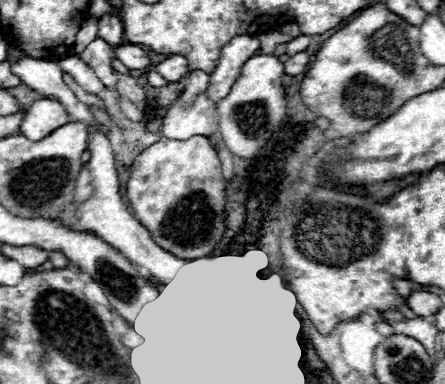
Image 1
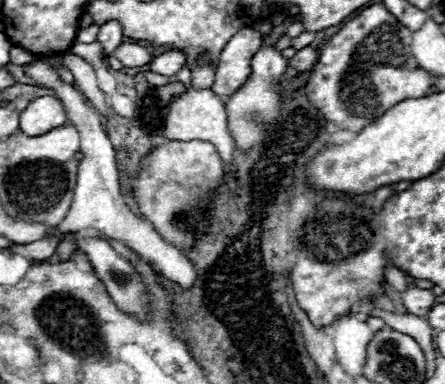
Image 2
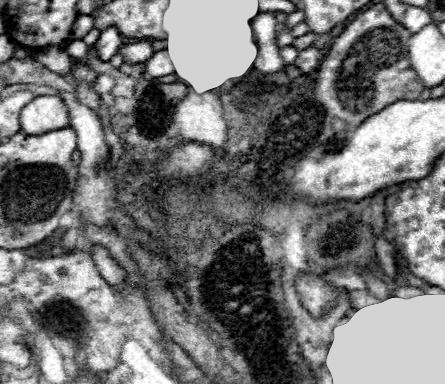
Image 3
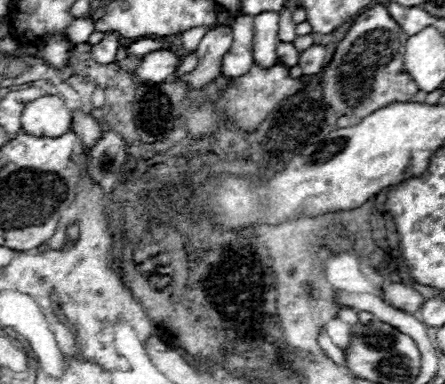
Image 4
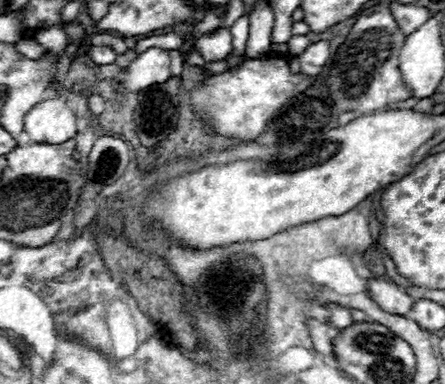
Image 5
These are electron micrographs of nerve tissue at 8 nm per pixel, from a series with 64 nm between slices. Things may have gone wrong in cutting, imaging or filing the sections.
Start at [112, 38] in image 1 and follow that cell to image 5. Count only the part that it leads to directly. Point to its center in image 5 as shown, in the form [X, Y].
[103, 57]

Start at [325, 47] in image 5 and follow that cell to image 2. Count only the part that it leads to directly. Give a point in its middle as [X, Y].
[305, 59]

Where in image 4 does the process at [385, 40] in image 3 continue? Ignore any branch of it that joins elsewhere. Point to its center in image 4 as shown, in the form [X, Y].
[367, 73]

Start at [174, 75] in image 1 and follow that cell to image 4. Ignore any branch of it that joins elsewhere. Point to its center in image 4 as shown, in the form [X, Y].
[155, 68]

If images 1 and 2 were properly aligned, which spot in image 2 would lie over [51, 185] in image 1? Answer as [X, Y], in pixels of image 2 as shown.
[52, 182]

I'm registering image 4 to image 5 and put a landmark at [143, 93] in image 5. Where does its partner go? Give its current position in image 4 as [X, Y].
[142, 93]

